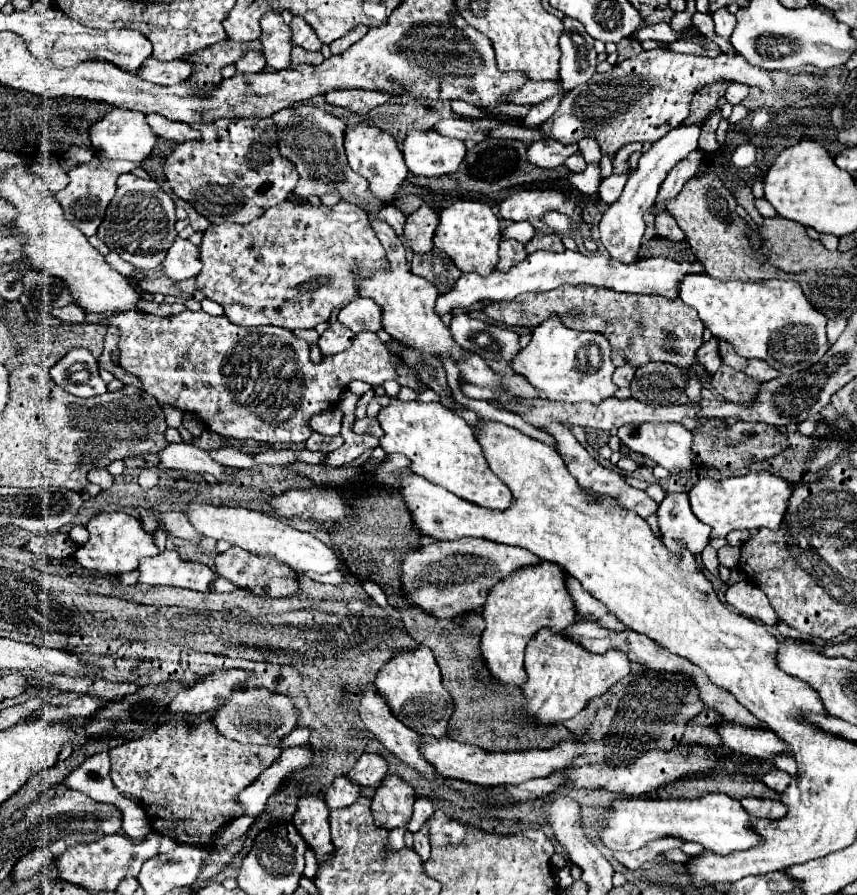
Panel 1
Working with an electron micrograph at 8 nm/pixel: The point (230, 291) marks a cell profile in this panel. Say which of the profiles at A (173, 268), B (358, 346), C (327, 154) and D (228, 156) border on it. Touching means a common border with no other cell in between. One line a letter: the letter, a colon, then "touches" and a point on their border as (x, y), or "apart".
A: touches (200, 261)
B: touches (255, 325)
C: touches (355, 204)
D: touches (252, 220)

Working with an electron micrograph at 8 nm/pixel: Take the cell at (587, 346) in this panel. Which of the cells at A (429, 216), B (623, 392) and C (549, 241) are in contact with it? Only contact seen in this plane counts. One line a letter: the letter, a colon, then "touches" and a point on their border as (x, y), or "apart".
A: apart
B: touches (614, 382)
C: apart

